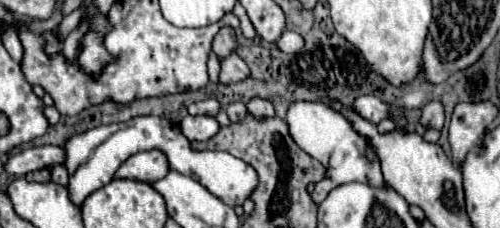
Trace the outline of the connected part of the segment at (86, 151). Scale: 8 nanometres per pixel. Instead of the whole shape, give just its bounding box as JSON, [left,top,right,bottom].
[64,117,258,207]

